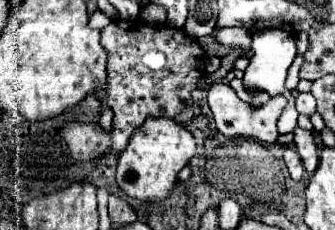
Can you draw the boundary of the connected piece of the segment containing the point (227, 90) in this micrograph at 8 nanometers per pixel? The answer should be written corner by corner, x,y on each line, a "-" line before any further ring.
214,83
208,93
210,93
208,95
210,109
212,109
212,115
214,115
216,127
222,135
226,135
226,137
252,137
252,139
258,139
260,143
276,143
276,139
278,139
276,121
278,121
282,107
286,105
284,97
274,97
266,105
262,105
260,109
252,109
248,103
244,103
236,97
236,93
232,91
230,85

